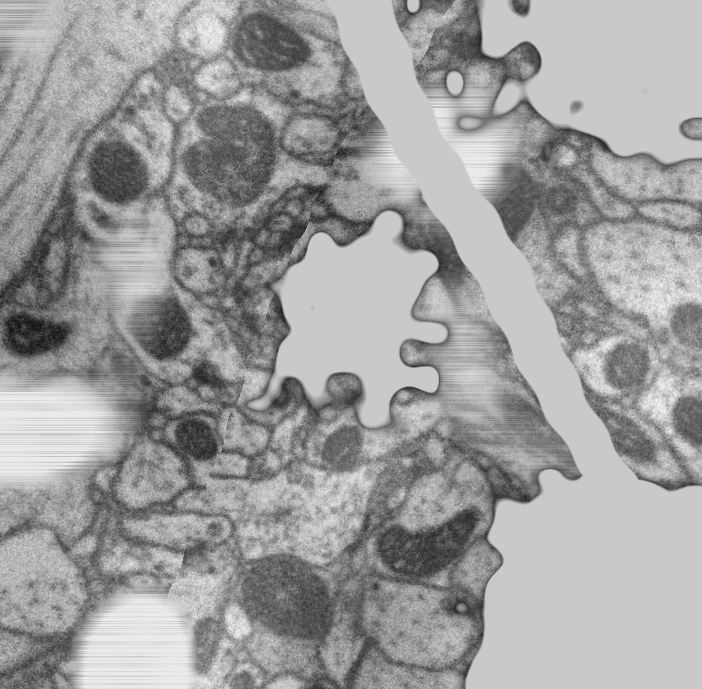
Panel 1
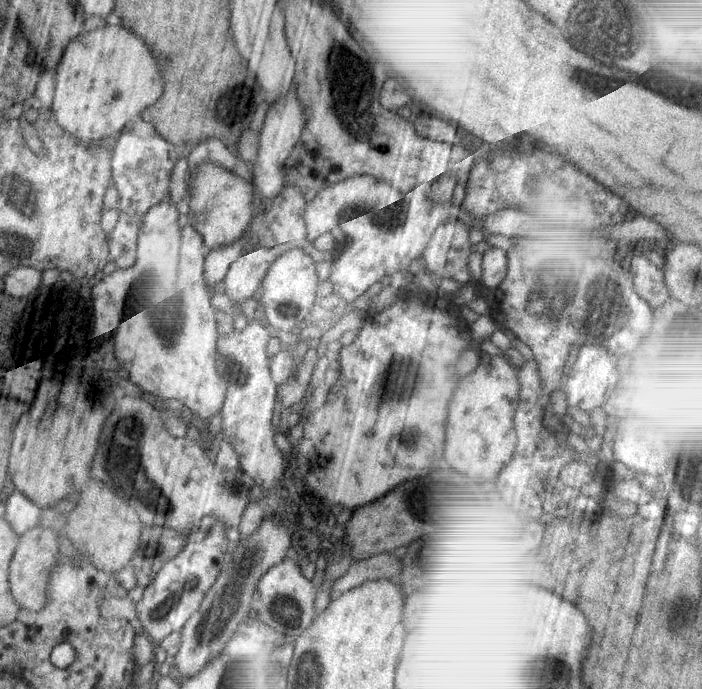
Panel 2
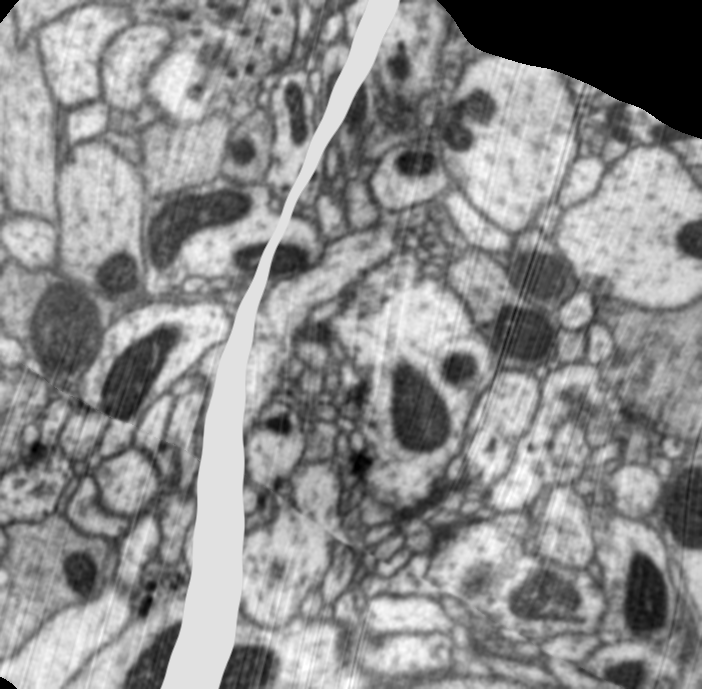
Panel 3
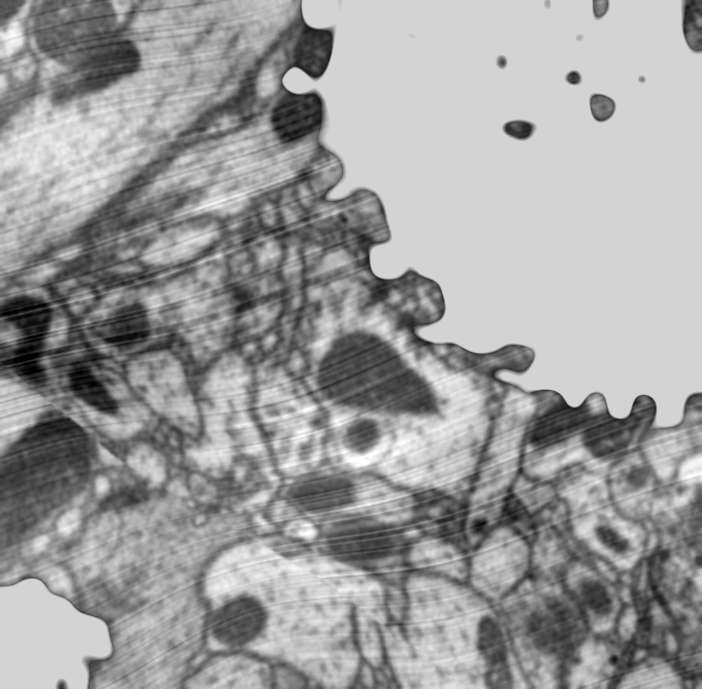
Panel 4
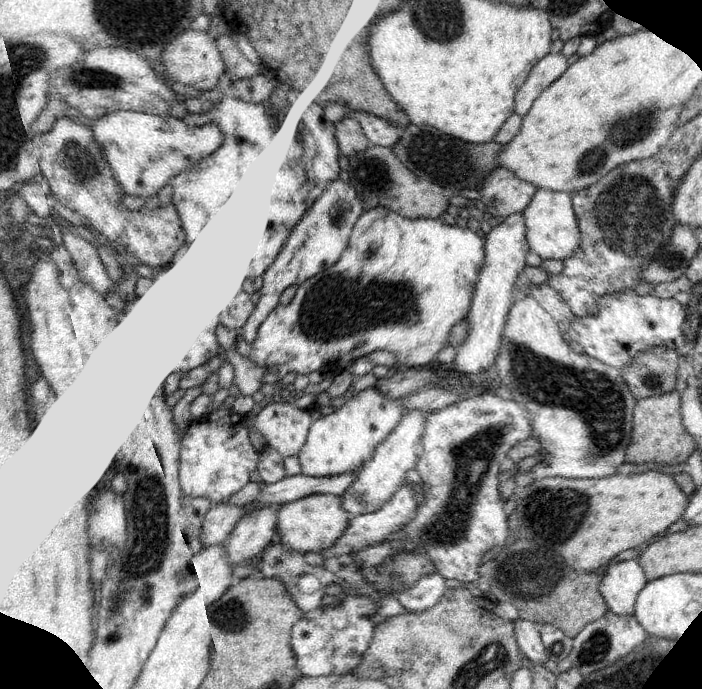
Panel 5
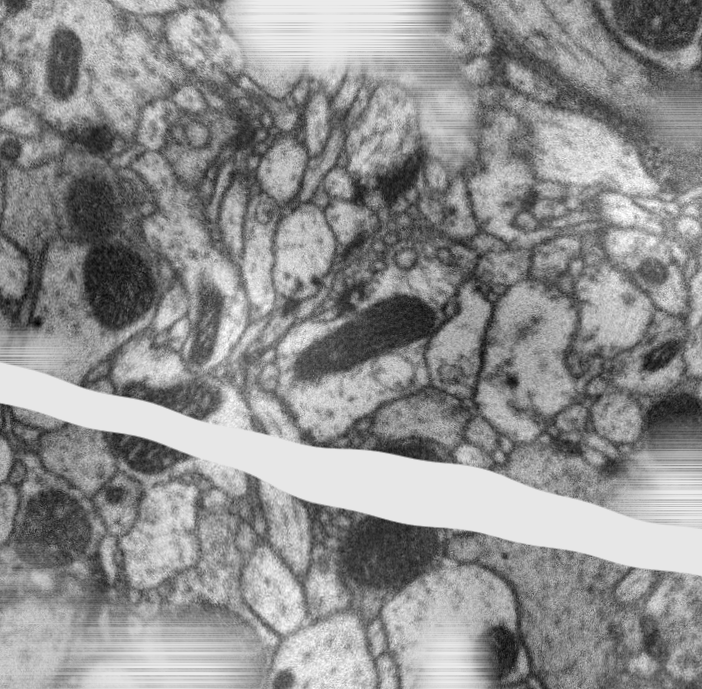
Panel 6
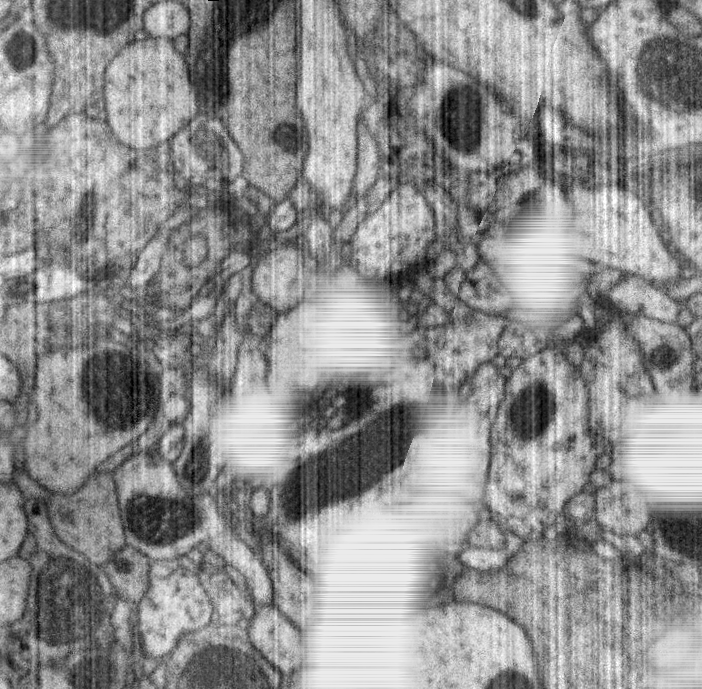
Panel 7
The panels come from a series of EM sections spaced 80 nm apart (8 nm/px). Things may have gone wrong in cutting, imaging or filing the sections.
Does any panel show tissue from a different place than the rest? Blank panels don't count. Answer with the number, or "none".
none

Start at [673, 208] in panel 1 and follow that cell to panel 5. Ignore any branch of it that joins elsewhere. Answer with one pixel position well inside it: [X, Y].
[543, 75]

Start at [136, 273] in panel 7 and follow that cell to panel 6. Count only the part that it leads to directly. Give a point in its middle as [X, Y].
[154, 124]

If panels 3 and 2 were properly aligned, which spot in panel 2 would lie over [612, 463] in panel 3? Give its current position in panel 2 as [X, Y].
[602, 461]

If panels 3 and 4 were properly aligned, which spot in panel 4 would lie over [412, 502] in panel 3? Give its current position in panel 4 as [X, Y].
[304, 302]

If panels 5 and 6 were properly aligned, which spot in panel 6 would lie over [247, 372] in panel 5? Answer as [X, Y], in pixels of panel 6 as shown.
[424, 237]

